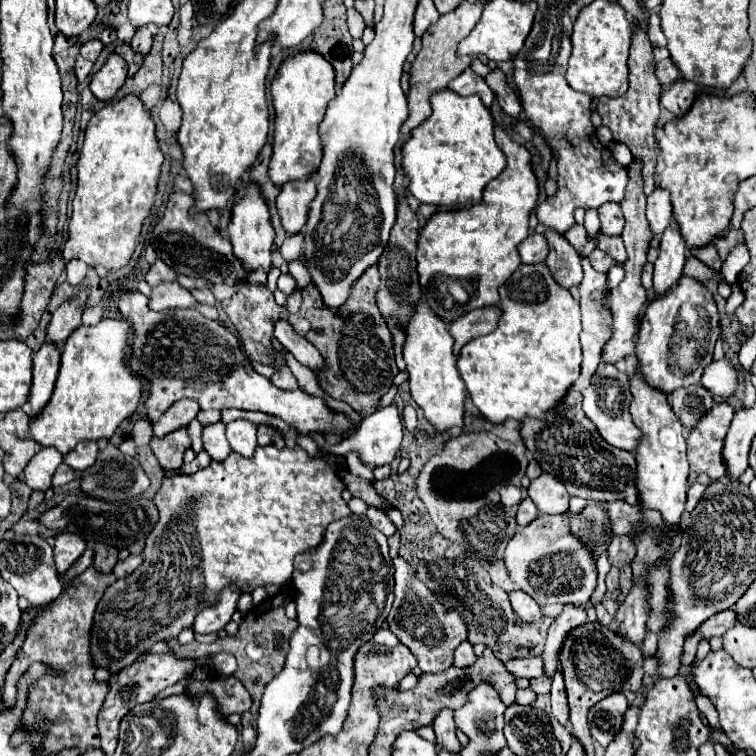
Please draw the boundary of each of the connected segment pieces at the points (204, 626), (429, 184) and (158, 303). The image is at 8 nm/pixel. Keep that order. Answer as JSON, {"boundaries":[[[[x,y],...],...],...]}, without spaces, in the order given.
{"boundaries":[[[[224,589],[224,593],[220,593],[220,601],[202,611],[196,621],[194,621],[194,633],[218,633],[220,629],[226,627],[226,623],[232,619],[232,613],[236,611],[236,601],[240,597],[238,589]]],[[[450,89],[432,95],[432,115],[410,131],[408,141],[400,147],[400,155],[402,175],[410,181],[408,193],[420,203],[446,209],[478,205],[484,187],[506,165],[506,157],[494,141],[494,119],[480,97],[460,97]]],[[[176,281],[174,283],[164,283],[152,289],[150,295],[150,309],[152,311],[164,311],[170,307],[180,307],[180,309],[190,309],[196,305],[196,299],[192,297],[190,291],[180,287]]]]}

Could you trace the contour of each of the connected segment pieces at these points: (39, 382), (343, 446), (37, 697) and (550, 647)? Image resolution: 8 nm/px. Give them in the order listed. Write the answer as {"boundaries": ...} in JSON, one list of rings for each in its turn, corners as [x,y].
{"boundaries":[[[[44,343],[42,349],[34,355],[34,375],[32,375],[32,389],[28,395],[28,403],[32,407],[34,417],[48,405],[52,397],[54,383],[58,377],[60,367],[60,349],[52,343]]],[[[390,403],[382,409],[378,409],[374,415],[368,415],[362,419],[362,423],[358,425],[356,433],[348,439],[342,439],[338,445],[329,445],[324,437],[317,432],[311,432],[308,436],[316,441],[320,447],[323,447],[329,453],[336,453],[336,455],[346,455],[348,451],[356,451],[362,459],[364,465],[368,467],[380,467],[380,465],[390,465],[392,459],[396,457],[398,453],[398,447],[400,447],[400,441],[402,441],[402,413],[400,409]]],[[[94,567],[86,569],[82,577],[76,577],[76,581],[34,619],[34,625],[28,629],[28,637],[22,649],[16,653],[16,661],[12,663],[6,675],[2,695],[4,705],[10,707],[14,705],[18,679],[34,661],[46,663],[58,673],[56,677],[44,677],[44,683],[38,683],[30,691],[28,711],[24,713],[24,723],[32,731],[30,741],[40,741],[42,753],[58,753],[62,749],[72,747],[80,751],[100,747],[96,715],[108,693],[108,685],[106,681],[102,683],[94,681],[94,669],[88,665],[88,637],[94,609],[102,599],[106,587],[114,581],[116,577],[112,573],[102,573]]],[[[564,605],[562,613],[556,617],[556,621],[548,629],[548,641],[542,653],[544,667],[546,667],[546,677],[552,677],[556,671],[556,657],[560,653],[560,645],[564,637],[576,627],[586,623],[586,609],[582,605]]]]}

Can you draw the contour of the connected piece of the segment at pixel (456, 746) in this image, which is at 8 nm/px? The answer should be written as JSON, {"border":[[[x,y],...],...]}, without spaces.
{"border":[[[442,709],[434,719],[434,733],[438,745],[444,745],[448,751],[460,751],[462,745],[456,737],[456,723],[454,723],[454,711]]]}

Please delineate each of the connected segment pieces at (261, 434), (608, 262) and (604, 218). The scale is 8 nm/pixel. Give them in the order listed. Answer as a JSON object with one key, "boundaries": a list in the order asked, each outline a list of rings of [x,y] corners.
{"boundaries":[[[[260,425],[257,429],[258,446],[276,445],[278,449],[280,449],[280,447],[285,447],[283,437],[274,430],[274,428],[268,425]]],[[[594,249],[590,255],[588,255],[588,259],[590,259],[590,263],[592,263],[592,267],[596,269],[596,271],[609,271],[610,267],[616,263],[616,261],[612,261],[612,257],[608,257],[604,251],[600,251],[600,249]]],[[[604,203],[598,207],[598,215],[600,215],[600,223],[602,223],[602,231],[606,235],[620,235],[622,227],[624,227],[624,215],[618,203]]]]}

